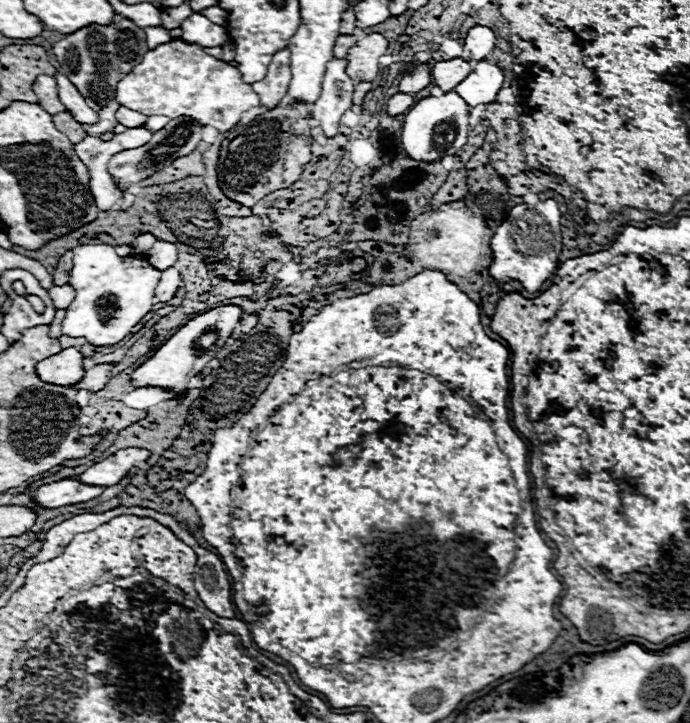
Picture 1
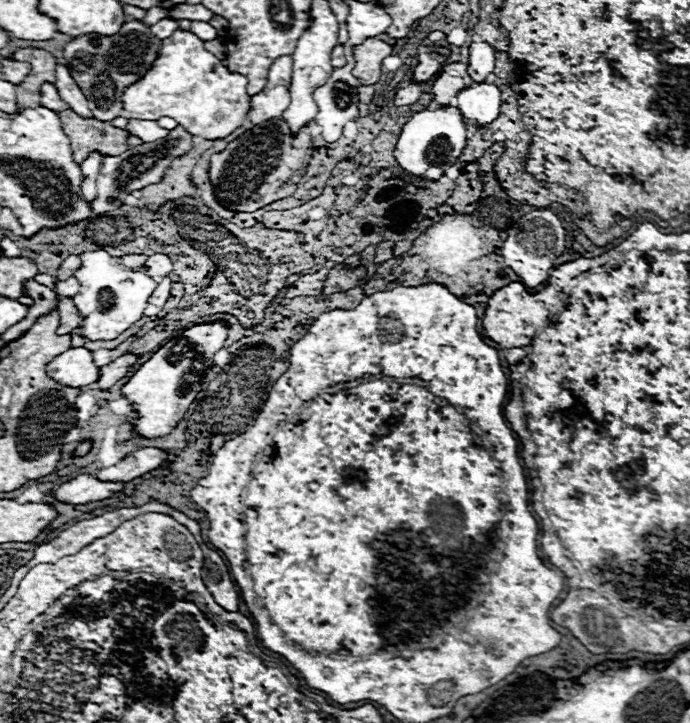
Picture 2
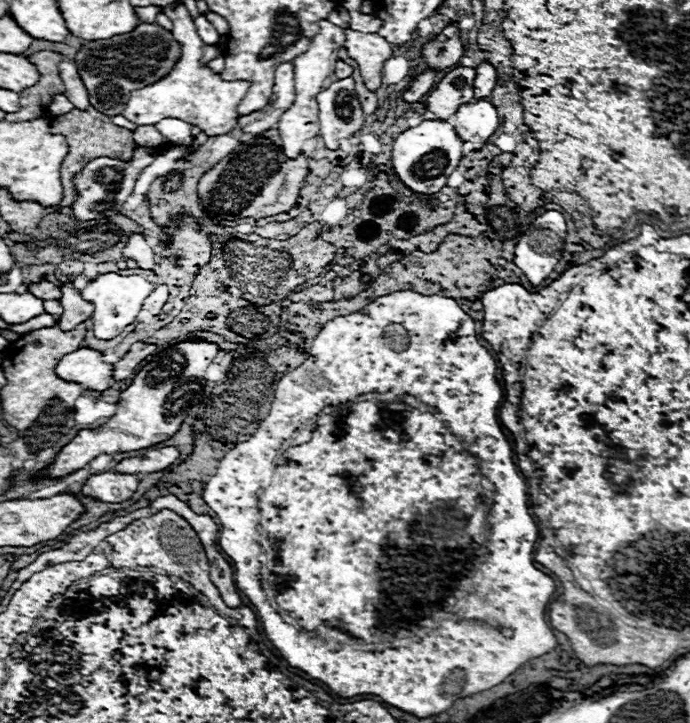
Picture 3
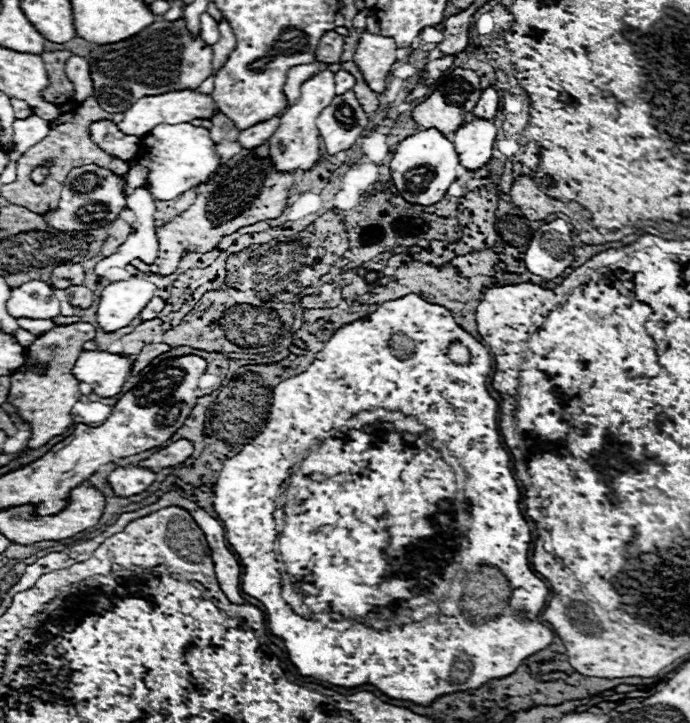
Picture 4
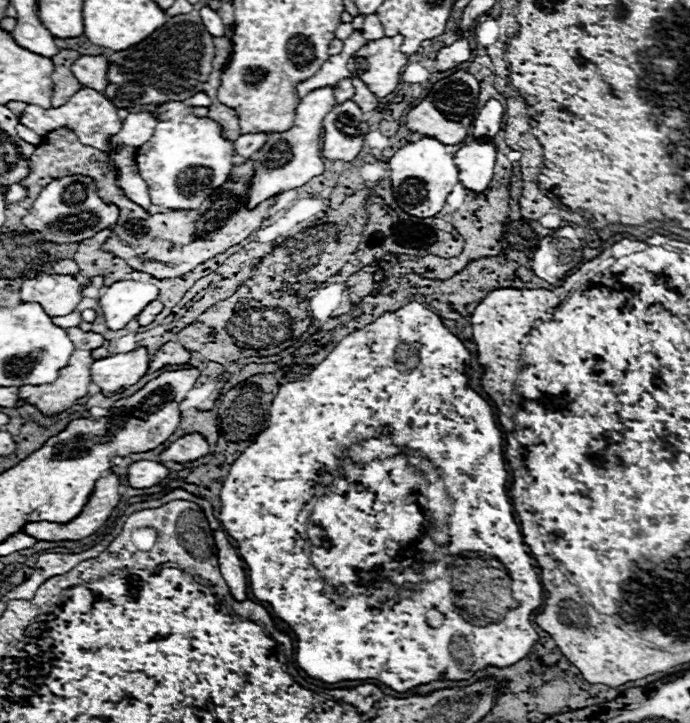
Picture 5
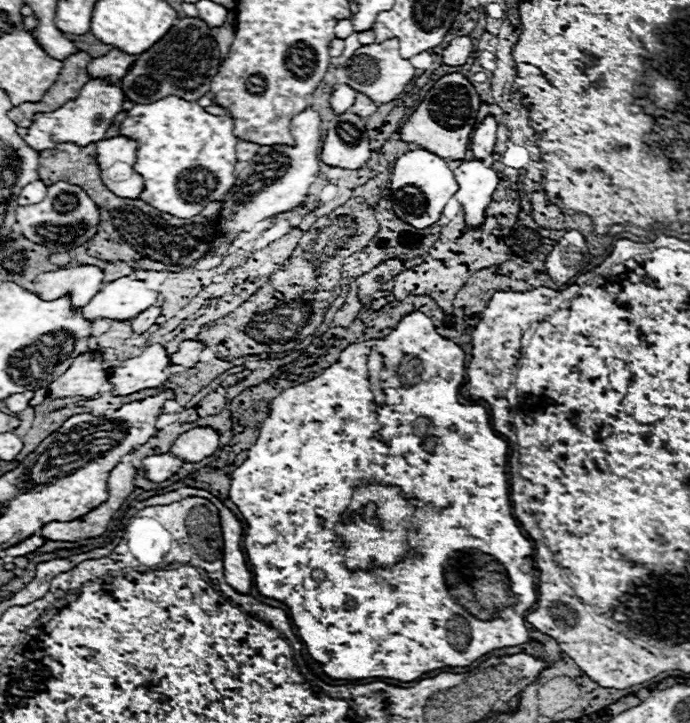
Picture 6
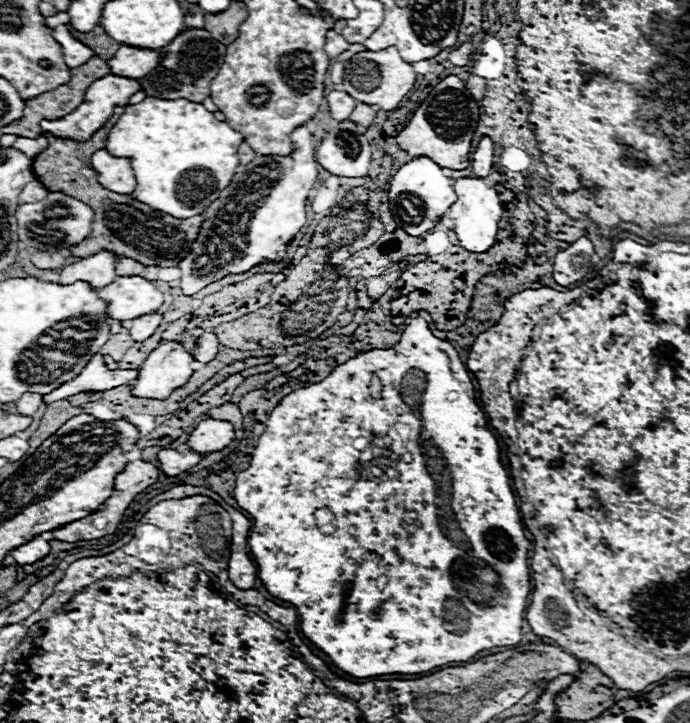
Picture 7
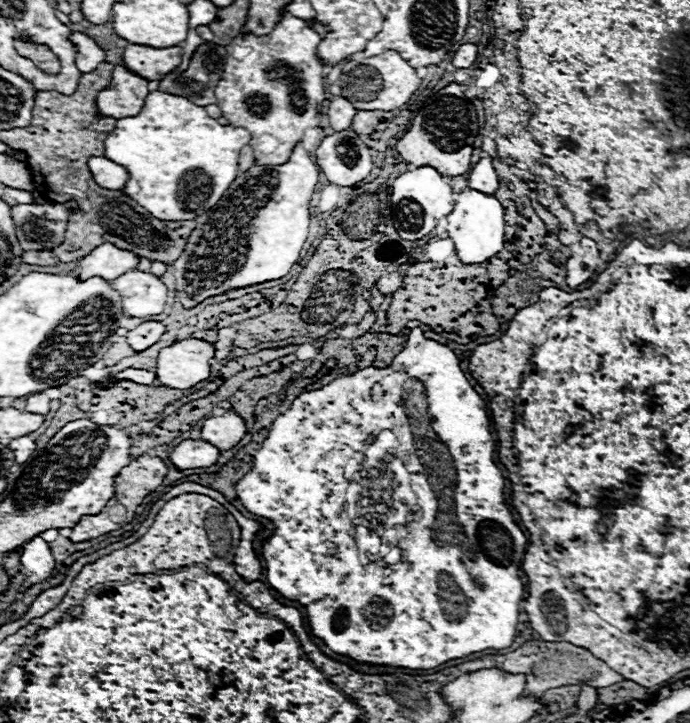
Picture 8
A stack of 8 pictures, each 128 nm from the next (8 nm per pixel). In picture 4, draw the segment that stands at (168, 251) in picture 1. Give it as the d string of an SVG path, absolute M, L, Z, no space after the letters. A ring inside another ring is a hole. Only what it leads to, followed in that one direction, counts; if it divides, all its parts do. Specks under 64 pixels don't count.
M140 186L134 188L132 194L128 196L128 208L134 214L134 224L132 224L132 234L128 236L128 240L120 246L120 250L98 262L96 266L96 274L104 274L108 268L124 268L126 264L130 264L134 258L144 260L146 264L156 260L158 254L158 242L156 242L156 234L154 234L154 200L150 196L150 192Z

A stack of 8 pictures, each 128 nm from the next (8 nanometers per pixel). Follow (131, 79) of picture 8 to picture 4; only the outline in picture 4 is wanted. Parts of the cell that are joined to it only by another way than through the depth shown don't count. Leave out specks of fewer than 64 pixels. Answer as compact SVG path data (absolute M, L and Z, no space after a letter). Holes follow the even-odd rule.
M10 98L10 102L12 102L12 106L14 106L14 114L16 114L16 118L18 118L18 120L24 120L24 118L32 116L32 110L30 110L30 106L28 106L24 100ZM96 120L90 124L90 138L98 148L106 150L110 156L116 156L124 162L134 162L140 150L142 140L134 136L124 136L118 130L118 124L112 120Z

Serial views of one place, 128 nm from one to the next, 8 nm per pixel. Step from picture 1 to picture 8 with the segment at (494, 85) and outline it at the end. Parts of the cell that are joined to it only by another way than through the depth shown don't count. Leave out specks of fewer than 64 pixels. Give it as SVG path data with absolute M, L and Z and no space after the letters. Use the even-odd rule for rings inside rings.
M466 188L456 196L456 206L446 220L446 232L454 242L454 250L462 264L482 264L504 248L504 208L492 196Z

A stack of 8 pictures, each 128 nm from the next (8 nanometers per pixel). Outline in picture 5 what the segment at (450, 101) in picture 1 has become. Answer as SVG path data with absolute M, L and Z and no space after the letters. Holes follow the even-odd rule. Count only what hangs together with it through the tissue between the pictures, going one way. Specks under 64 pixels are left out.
M420 138L418 142L408 142L390 158L390 180L392 180L392 194L396 204L410 216L416 218L434 218L452 188L458 184L458 168L454 164L452 154L446 146L442 146L434 138Z

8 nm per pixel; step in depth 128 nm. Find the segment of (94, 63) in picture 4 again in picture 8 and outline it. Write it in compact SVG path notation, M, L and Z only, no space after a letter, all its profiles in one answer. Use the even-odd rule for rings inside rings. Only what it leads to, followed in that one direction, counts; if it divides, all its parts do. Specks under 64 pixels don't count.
M202 44L190 62L190 68L186 72L174 70L166 74L160 80L158 90L166 90L170 94L182 94L192 102L198 102L200 106L216 104L214 88L222 78L224 62L226 62L224 46Z

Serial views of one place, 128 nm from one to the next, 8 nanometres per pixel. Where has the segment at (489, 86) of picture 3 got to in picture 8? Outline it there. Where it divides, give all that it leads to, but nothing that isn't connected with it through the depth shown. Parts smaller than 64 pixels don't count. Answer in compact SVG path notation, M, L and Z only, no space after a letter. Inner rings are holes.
M484 156L470 172L470 178L468 178L468 188L470 190L478 190L482 194L488 194L488 196L494 196L496 190L498 190L498 176L496 176L496 170L492 166L492 158L490 156Z

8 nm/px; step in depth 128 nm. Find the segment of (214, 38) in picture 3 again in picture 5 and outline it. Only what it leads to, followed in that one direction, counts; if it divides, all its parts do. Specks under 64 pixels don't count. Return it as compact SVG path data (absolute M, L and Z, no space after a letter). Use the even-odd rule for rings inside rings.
M204 6L204 8L200 8L200 16L202 16L202 22L204 22L206 30L208 30L212 36L222 36L222 34L224 34L224 22L222 22L222 18L218 16L216 10L212 10L210 6Z

